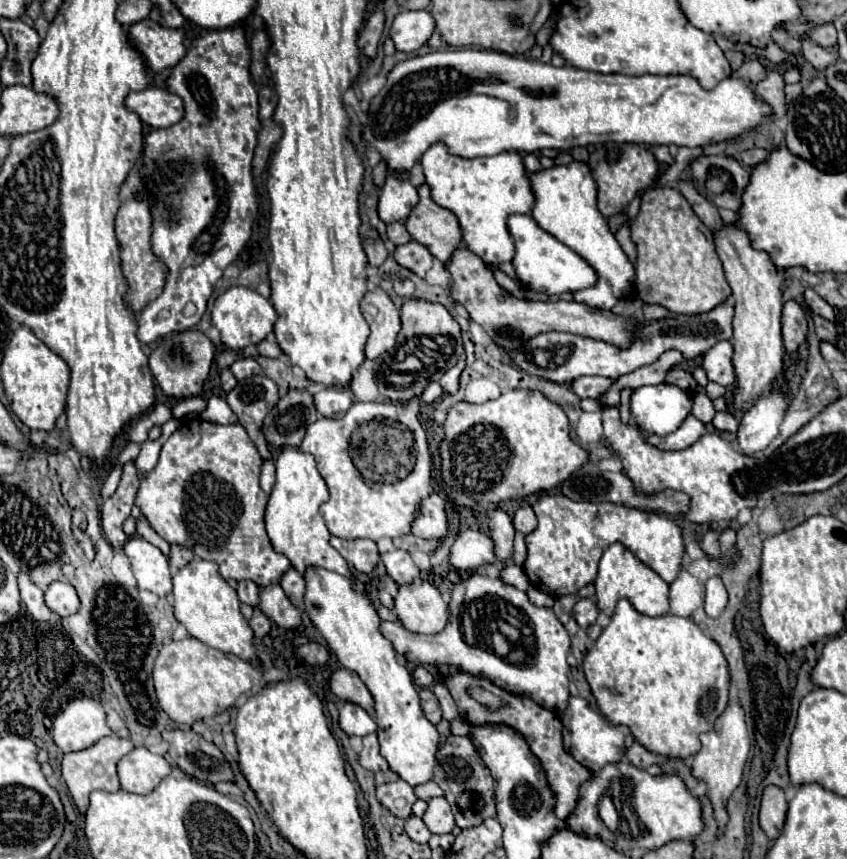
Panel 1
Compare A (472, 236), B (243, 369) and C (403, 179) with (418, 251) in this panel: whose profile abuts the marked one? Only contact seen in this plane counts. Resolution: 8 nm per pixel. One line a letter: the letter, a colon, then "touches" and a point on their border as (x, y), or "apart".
A: apart
B: apart
C: apart

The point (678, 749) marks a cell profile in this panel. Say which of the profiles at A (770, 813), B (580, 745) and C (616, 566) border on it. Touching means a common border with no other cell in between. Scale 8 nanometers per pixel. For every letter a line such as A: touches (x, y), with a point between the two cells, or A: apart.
A: apart
B: touches (612, 722)
C: touches (637, 610)

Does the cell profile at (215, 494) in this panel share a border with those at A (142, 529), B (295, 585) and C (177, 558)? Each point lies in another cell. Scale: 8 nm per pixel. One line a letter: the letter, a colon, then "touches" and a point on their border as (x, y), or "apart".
A: touches (154, 530)
B: touches (284, 574)
C: touches (184, 547)

